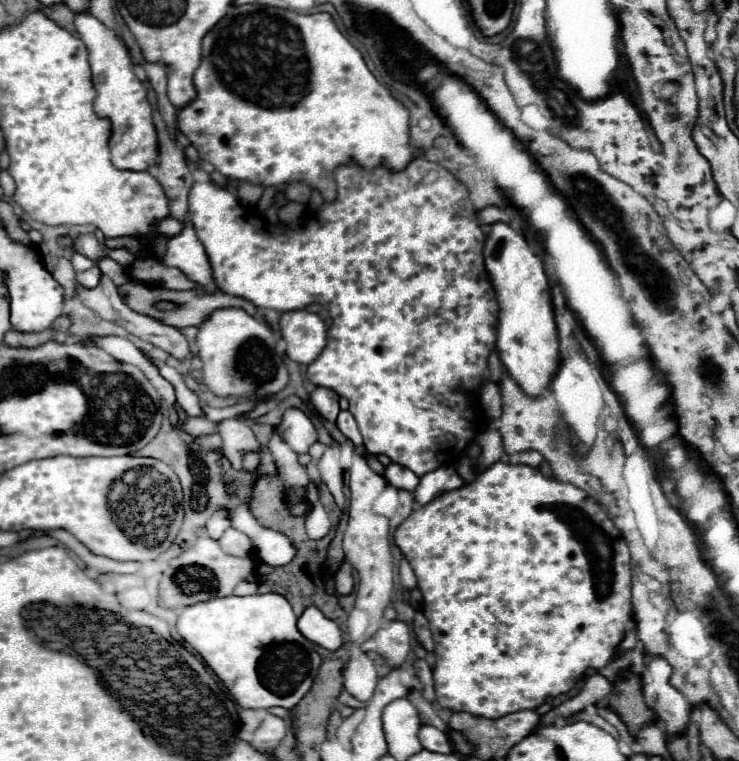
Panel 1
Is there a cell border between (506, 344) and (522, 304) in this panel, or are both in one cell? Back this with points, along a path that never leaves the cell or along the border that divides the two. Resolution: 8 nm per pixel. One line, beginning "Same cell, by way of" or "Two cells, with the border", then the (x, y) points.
Same cell, by way of (504, 343)

